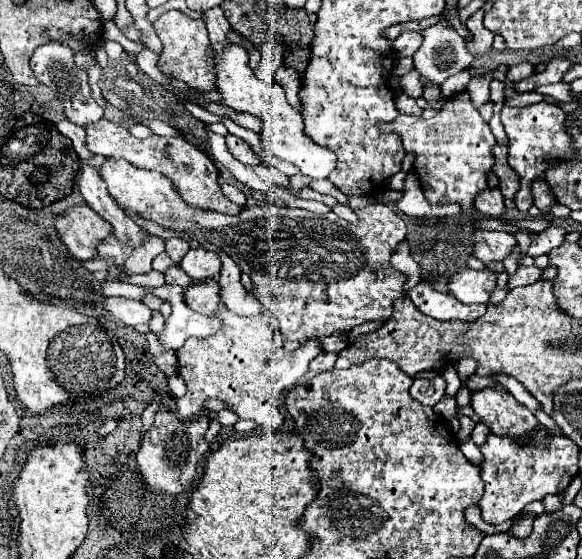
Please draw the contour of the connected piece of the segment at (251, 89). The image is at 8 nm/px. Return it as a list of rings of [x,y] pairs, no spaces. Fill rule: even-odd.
[[[230,44],[226,46],[224,54],[218,56],[214,50],[210,56],[216,62],[216,72],[218,72],[218,86],[216,90],[222,94],[222,100],[238,110],[238,112],[248,112],[254,116],[260,116],[264,126],[262,126],[262,142],[264,146],[278,158],[288,160],[296,164],[302,174],[308,174],[310,178],[328,178],[328,174],[336,168],[336,154],[328,146],[316,144],[306,132],[304,132],[304,118],[300,112],[296,112],[288,102],[284,88],[278,82],[262,82],[254,76],[250,68],[250,54],[246,48]]]

